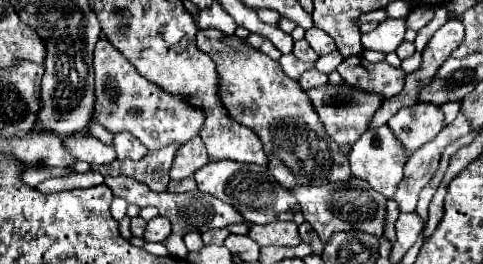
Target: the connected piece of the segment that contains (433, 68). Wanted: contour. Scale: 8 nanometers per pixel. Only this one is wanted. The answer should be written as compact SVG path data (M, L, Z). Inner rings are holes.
M448 19L430 39L426 49L422 51L422 67L416 73L406 75L406 85L402 93L394 95L392 99L384 99L378 111L374 113L368 129L386 125L388 119L402 107L412 107L418 103L418 89L424 83L430 83L430 77L440 69L440 65L450 57L450 53L462 43L464 39L464 25L460 19Z

